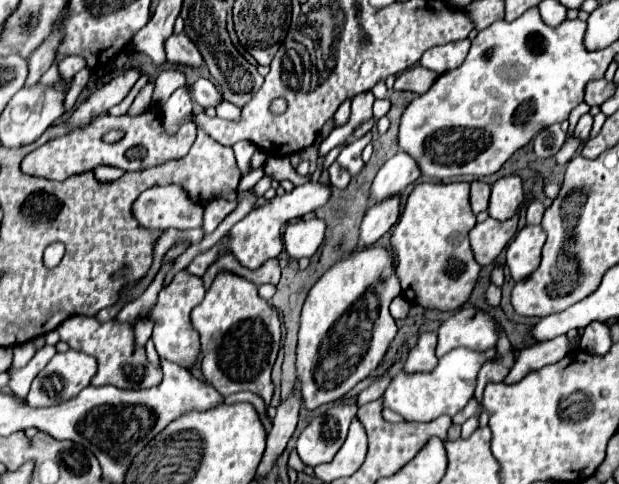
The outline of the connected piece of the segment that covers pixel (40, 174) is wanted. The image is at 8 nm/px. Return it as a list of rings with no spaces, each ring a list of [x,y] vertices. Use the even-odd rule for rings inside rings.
[[[151,106],[139,116],[123,116],[121,120],[111,120],[111,116],[99,116],[91,124],[77,128],[73,132],[67,132],[65,136],[51,138],[41,148],[29,152],[21,162],[21,172],[35,178],[47,178],[47,180],[65,180],[67,176],[91,172],[97,166],[115,166],[125,172],[145,170],[151,166],[159,166],[167,160],[183,158],[189,148],[193,146],[197,134],[194,123],[192,126],[179,128],[175,134],[167,134],[161,124],[161,110]],[[113,128],[121,128],[125,132],[123,140],[117,144],[105,144],[101,142],[101,136]],[[145,148],[145,152],[143,152]]]

